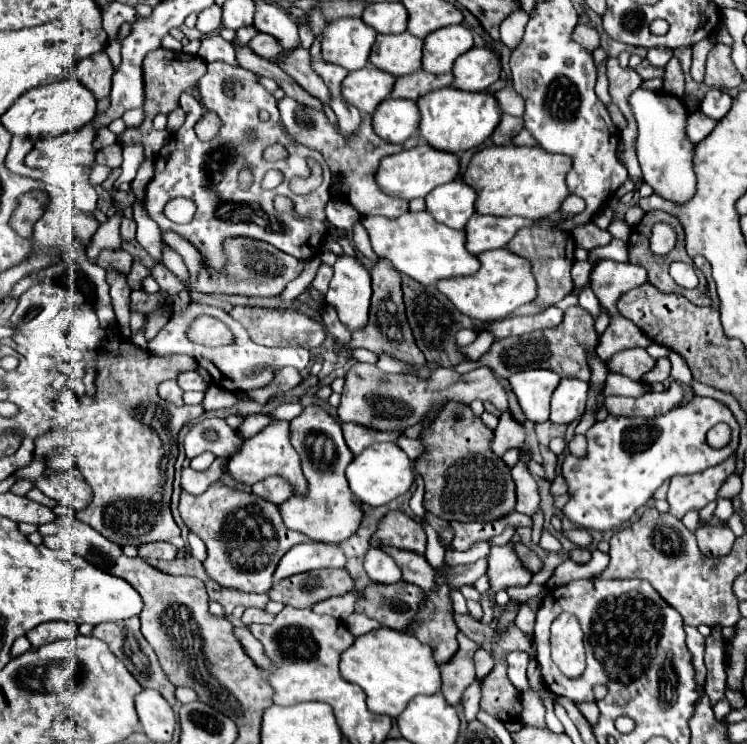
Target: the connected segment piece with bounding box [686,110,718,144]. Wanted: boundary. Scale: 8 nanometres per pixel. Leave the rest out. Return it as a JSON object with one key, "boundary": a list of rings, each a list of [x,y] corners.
{"boundary":[[[696,110],[696,112],[690,114],[688,126],[686,126],[686,134],[690,136],[690,140],[692,140],[694,144],[698,144],[698,142],[702,142],[702,140],[714,130],[716,124],[718,124],[716,120],[712,120],[712,118],[704,116],[700,110]]]}

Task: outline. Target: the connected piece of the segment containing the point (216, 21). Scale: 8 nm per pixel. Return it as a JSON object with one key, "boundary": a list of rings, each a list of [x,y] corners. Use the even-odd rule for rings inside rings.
{"boundary":[[[214,4],[214,6],[206,8],[206,10],[202,10],[200,16],[198,16],[196,28],[198,28],[200,32],[204,32],[204,34],[216,32],[216,30],[220,28],[220,6]]]}

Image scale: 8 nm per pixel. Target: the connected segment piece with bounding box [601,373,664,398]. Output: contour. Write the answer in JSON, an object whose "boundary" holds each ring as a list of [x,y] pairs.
{"boundary":[[[609,373],[601,394],[604,398],[614,395],[639,397],[647,392],[661,392],[663,390],[664,386],[662,383],[654,383],[646,386],[641,381],[633,381],[623,375]]]}

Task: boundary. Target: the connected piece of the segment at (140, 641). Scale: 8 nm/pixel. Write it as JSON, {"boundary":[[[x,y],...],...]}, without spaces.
{"boundary":[[[138,618],[126,620],[126,622],[118,622],[118,624],[100,624],[100,626],[94,626],[94,632],[92,632],[92,634],[94,634],[98,640],[104,640],[104,642],[108,644],[108,648],[112,650],[112,654],[114,654],[120,662],[124,662],[124,666],[132,672],[132,676],[134,676],[144,688],[158,690],[170,704],[176,702],[176,698],[174,698],[174,684],[172,684],[170,680],[166,680],[166,674],[164,674],[164,670],[160,668],[154,650],[148,646],[146,638],[142,636]]]}

